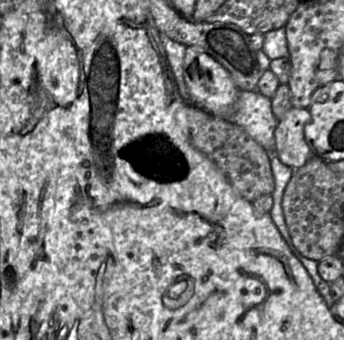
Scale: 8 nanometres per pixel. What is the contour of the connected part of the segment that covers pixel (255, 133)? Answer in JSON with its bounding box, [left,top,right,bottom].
[229,91,278,155]

